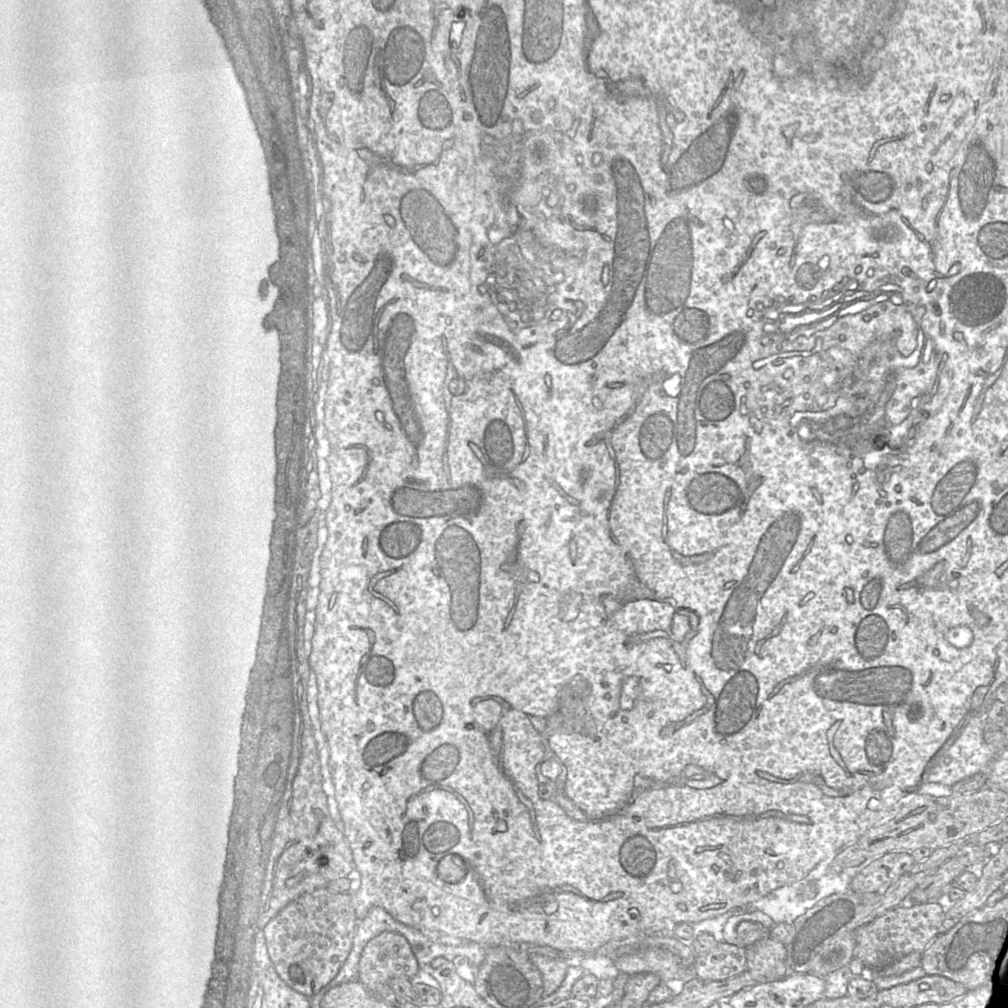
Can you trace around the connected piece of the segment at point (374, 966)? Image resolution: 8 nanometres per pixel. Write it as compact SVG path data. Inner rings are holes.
M383 932L363 948L357 981L370 992L396 977L412 979L419 965L408 940L396 932Z

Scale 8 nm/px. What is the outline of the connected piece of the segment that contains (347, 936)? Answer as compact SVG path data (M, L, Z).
M325 887L295 899L263 928L268 954L279 977L309 998L320 992L347 959L358 921L350 893L332 893Z

